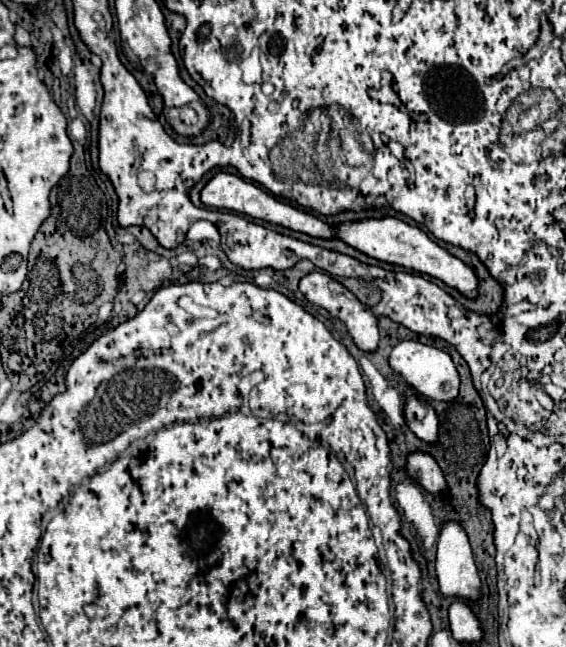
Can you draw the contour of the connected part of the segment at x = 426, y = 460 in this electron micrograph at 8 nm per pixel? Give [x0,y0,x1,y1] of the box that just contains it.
[407,453,445,495]

